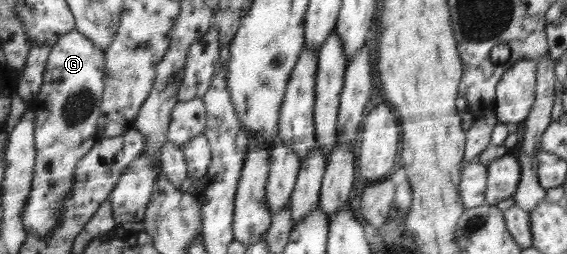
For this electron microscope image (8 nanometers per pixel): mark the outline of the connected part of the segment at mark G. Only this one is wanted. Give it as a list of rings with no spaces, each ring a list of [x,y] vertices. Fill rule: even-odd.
[[[77,29],[69,34],[61,36],[60,40],[50,48],[50,54],[46,63],[43,84],[39,90],[39,96],[34,100],[34,145],[36,159],[34,162],[34,174],[31,193],[29,193],[26,205],[22,210],[22,225],[29,235],[45,238],[56,227],[58,214],[65,197],[71,192],[75,184],[77,163],[100,140],[97,136],[97,125],[101,117],[100,107],[104,91],[103,78],[105,76],[105,51],[93,45],[83,33]]]

